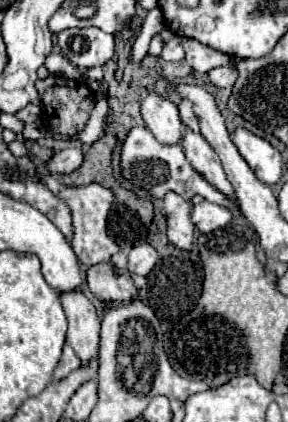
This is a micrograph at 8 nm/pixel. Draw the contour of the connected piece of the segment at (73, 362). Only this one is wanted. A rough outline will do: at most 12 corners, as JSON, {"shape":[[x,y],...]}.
{"shape":[[66,345],[54,371],[54,379],[62,381],[80,367],[80,359]]}

